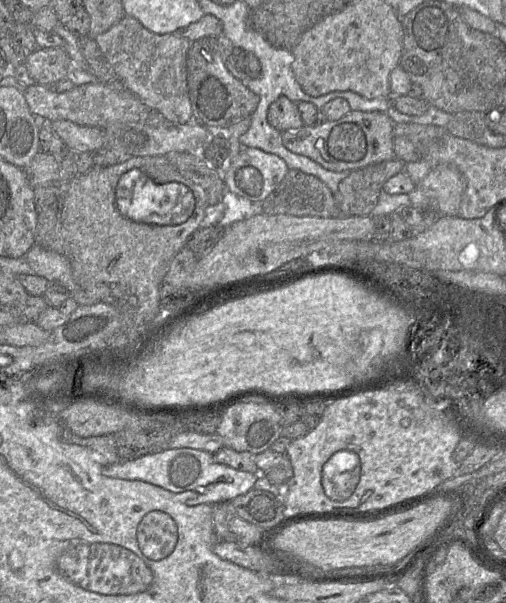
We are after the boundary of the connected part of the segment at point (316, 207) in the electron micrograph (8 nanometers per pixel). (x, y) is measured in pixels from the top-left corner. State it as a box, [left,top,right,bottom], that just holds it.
[261,169,339,218]

